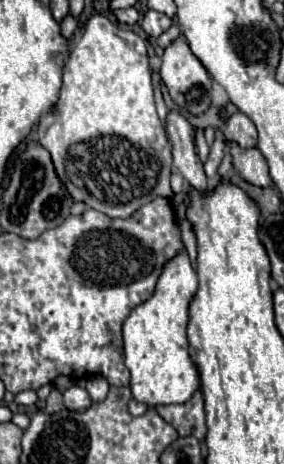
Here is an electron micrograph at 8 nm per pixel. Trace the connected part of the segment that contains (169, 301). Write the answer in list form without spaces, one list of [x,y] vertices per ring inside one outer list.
[[[180,252],[164,266],[156,292],[150,300],[132,310],[124,322],[124,356],[130,370],[132,396],[148,406],[184,404],[200,386],[196,366],[188,354],[188,308],[194,292],[198,290],[198,276],[190,266],[188,254]]]

